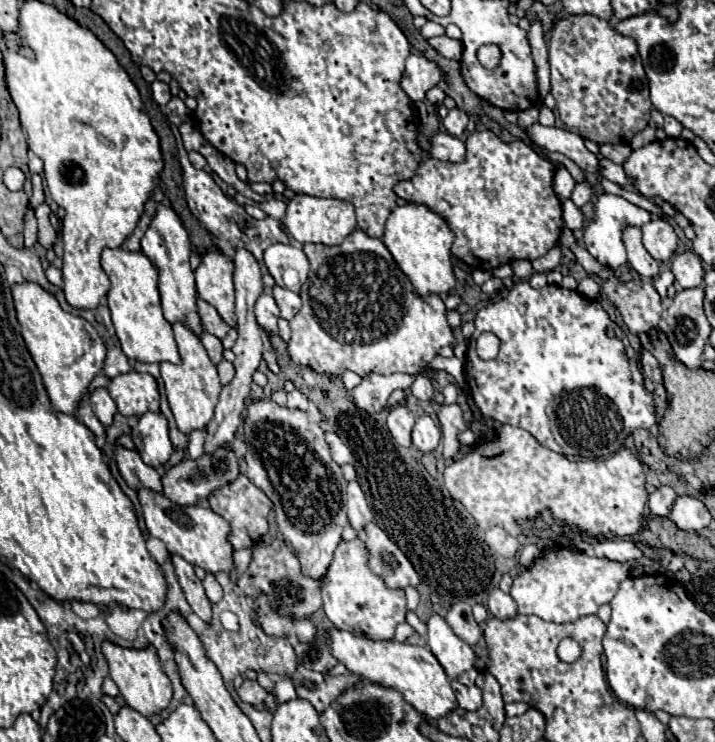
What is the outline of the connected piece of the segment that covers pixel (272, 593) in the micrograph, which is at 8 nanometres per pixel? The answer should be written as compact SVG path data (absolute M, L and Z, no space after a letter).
M277 536L271 544L255 544L253 546L253 562L247 568L245 574L239 576L237 586L243 590L249 598L259 598L267 594L271 606L277 610L279 616L293 618L293 620L305 620L311 618L321 606L321 584L319 580L313 580L305 574L301 574L299 558L289 550L285 540Z

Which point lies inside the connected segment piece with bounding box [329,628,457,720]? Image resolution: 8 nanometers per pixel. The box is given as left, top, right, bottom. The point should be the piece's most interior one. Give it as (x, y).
(414, 671)

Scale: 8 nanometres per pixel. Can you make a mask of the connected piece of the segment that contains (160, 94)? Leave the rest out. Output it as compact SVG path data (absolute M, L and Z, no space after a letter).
M155 80L155 82L151 84L151 90L153 90L153 98L155 98L155 102L157 102L159 106L165 106L165 104L171 100L169 86L167 86L167 84L163 84L163 82Z

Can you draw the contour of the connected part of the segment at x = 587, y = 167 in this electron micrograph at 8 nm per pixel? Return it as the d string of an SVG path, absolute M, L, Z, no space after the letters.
M539 122L535 126L531 126L531 130L527 130L527 134L537 146L553 150L553 152L561 152L567 158L571 158L585 172L599 174L601 158L585 148L581 136L577 136L569 130L563 130L563 128L555 128L555 126L547 128L547 126L541 126Z

